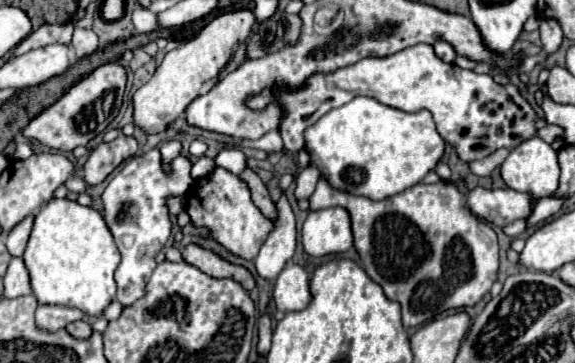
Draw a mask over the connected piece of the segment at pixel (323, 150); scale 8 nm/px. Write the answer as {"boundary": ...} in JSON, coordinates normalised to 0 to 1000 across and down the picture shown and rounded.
{"boundary":[[[617,267],[597,295],[572,306],[572,317],[562,317],[544,350],[537,350],[537,361],[530,361],[530,410],[541,421],[541,455],[551,460],[558,488],[569,488],[583,521],[666,554],[725,510],[746,471],[753,471],[774,421],[774,383],[760,366],[746,306],[704,311],[673,295],[649,267]]]}

